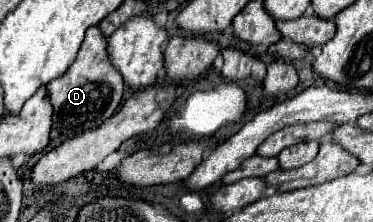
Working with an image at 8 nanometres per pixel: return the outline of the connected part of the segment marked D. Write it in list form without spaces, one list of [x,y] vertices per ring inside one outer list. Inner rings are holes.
[[[91,27],[85,33],[83,45],[77,53],[77,59],[65,71],[65,77],[59,77],[57,81],[51,81],[47,85],[47,99],[53,105],[53,127],[65,137],[67,137],[69,127],[71,127],[71,131],[75,131],[75,133],[71,133],[71,137],[81,135],[83,131],[99,127],[105,119],[113,117],[119,109],[119,103],[125,93],[125,85],[121,81],[121,75],[107,63],[105,45],[107,45],[107,39],[101,37],[97,27]],[[105,83],[109,85],[109,93],[105,93],[107,91]]]

